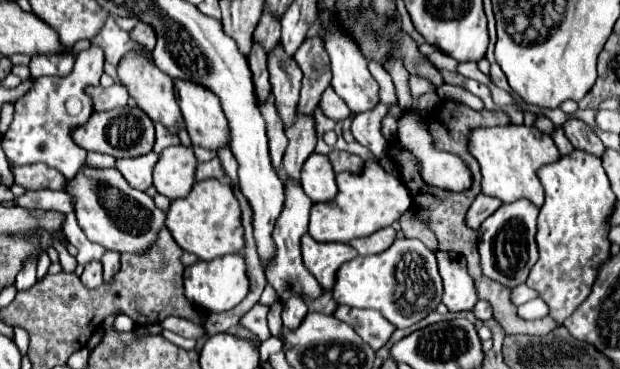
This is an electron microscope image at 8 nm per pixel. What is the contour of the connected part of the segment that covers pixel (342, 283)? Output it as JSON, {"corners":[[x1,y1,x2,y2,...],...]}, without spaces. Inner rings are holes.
{"corners":[[398,238,394,244,376,256,356,256,342,264,336,272,332,296,338,304,352,308,374,308,396,328,418,324,436,310,442,298,442,278,438,274,436,254,420,240]]}

